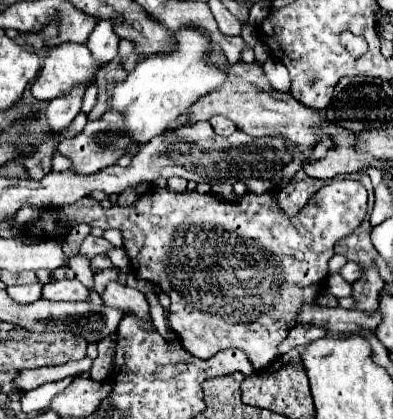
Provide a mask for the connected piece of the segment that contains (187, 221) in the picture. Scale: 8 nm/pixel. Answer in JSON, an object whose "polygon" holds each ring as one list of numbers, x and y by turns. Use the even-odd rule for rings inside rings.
{"polygon":[[333,180,313,198,315,202,309,202,295,218,289,218,283,214,273,192,247,192,235,202,225,202,213,194,189,190,175,192,171,188,153,186,127,208,113,204,105,210,91,196,85,196,81,202,71,206,45,208,37,218,23,226,23,234,35,238,55,238,77,224,89,224,91,228,97,226,101,230,117,228,123,234,123,248,135,274,161,286,171,298,167,318,169,328,177,334,187,352,201,360,209,360,217,352,233,346,245,350,253,366,263,370,281,356,278,346,295,326,301,306,313,304,317,294,327,288,327,264,333,256,335,242,349,236,363,222,367,212,367,190,355,180]]}

